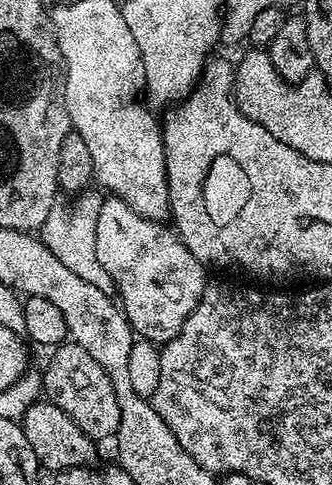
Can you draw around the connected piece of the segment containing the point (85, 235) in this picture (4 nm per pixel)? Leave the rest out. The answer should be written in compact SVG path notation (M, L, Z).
M89 189L80 194L70 210L64 210L61 205L52 206L46 217L46 223L39 230L39 233L46 246L53 251L65 267L69 268L69 271L81 276L81 279L92 283L99 290L112 294L115 288L110 275L105 271L105 267L100 266L96 245L96 223L105 199L102 194L100 196L93 190Z

